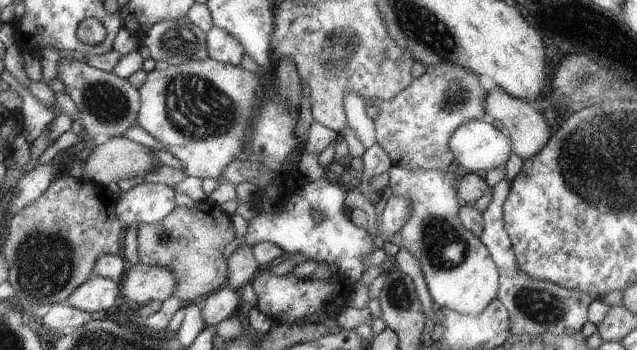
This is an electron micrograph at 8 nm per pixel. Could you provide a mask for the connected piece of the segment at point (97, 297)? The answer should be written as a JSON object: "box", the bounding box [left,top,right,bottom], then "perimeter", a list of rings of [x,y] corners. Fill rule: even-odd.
{"box":[65,275,121,314],"perimeter":[[[93,275],[65,300],[70,307],[76,307],[76,309],[92,314],[96,311],[110,309],[120,292],[121,289],[118,289],[116,280]]]}

